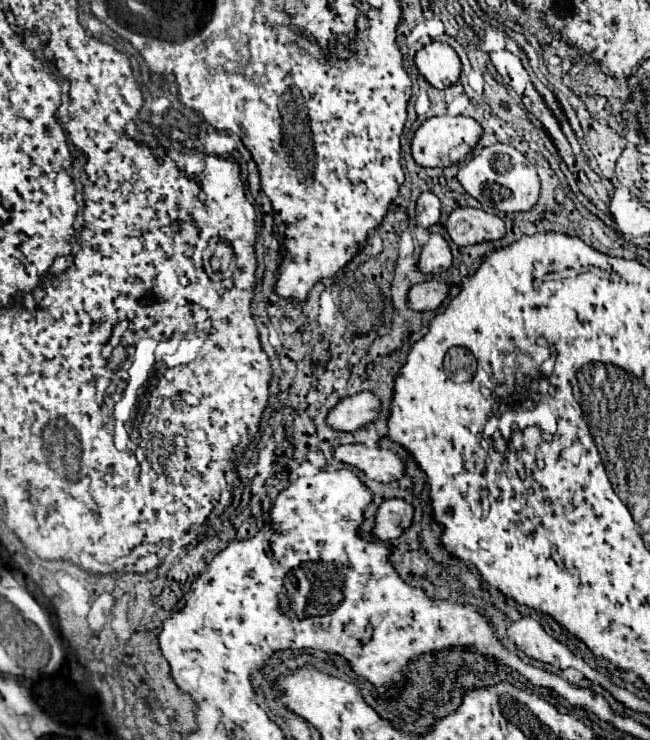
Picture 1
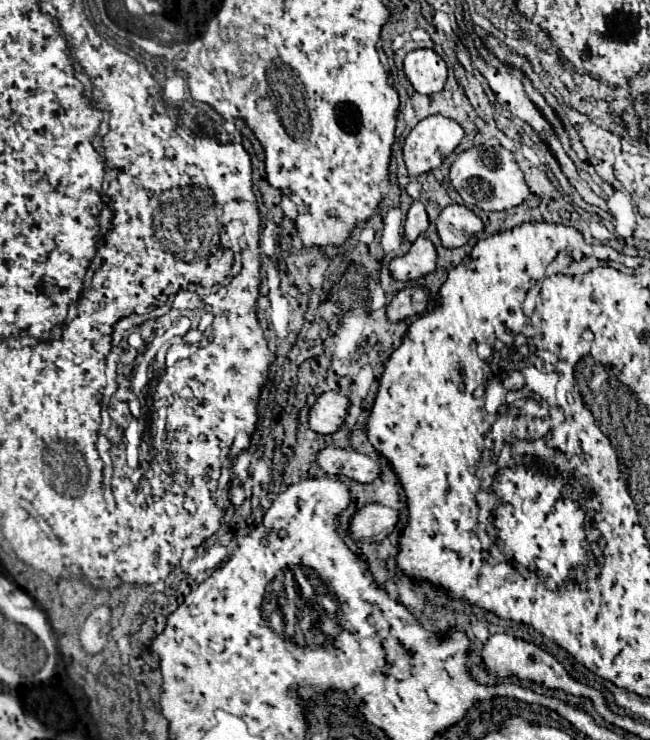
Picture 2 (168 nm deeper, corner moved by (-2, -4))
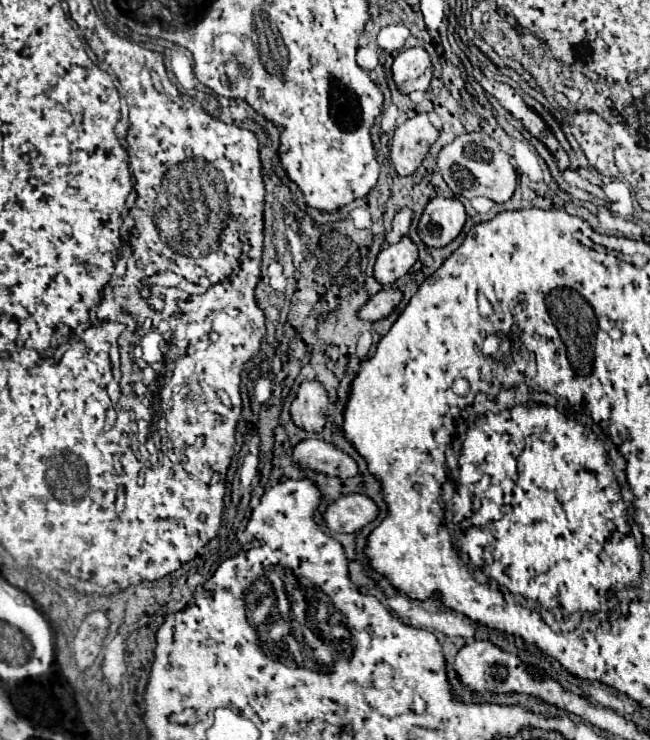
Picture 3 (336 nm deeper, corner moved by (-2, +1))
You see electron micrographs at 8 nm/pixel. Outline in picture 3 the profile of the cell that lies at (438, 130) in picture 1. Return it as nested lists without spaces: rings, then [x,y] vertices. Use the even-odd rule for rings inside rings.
[[[418,113],[406,123],[402,123],[392,137],[392,163],[398,175],[412,175],[424,157],[428,155],[430,145],[438,139],[438,131],[430,125],[426,113]]]

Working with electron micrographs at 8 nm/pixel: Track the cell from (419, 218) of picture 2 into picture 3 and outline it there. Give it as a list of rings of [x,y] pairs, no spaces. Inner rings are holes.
[[[400,209],[392,219],[390,231],[384,235],[386,243],[398,243],[408,233],[410,221],[412,221],[412,211],[410,209]]]

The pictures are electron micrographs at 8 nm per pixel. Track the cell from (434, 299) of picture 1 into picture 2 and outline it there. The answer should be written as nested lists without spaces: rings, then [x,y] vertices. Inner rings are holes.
[[[406,286],[388,304],[388,318],[392,322],[422,314],[428,306],[428,290],[422,286]]]

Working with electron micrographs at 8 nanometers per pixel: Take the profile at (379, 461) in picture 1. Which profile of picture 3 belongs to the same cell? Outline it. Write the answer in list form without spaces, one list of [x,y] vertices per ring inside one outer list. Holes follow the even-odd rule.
[[[304,439],[296,443],[292,449],[292,461],[298,461],[302,469],[310,469],[340,479],[348,479],[358,473],[356,461],[352,457],[336,449],[332,443],[320,439]]]

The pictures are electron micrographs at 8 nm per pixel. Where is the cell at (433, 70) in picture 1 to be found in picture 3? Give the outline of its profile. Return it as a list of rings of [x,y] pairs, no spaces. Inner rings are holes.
[[[412,47],[400,51],[392,63],[392,81],[404,95],[426,91],[432,81],[432,63],[426,49]]]

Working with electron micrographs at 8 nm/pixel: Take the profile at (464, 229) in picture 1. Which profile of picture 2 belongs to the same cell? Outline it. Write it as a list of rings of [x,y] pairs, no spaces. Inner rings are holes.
[[[462,204],[446,206],[438,216],[436,226],[444,248],[460,248],[472,236],[480,236],[486,228],[482,218]]]

